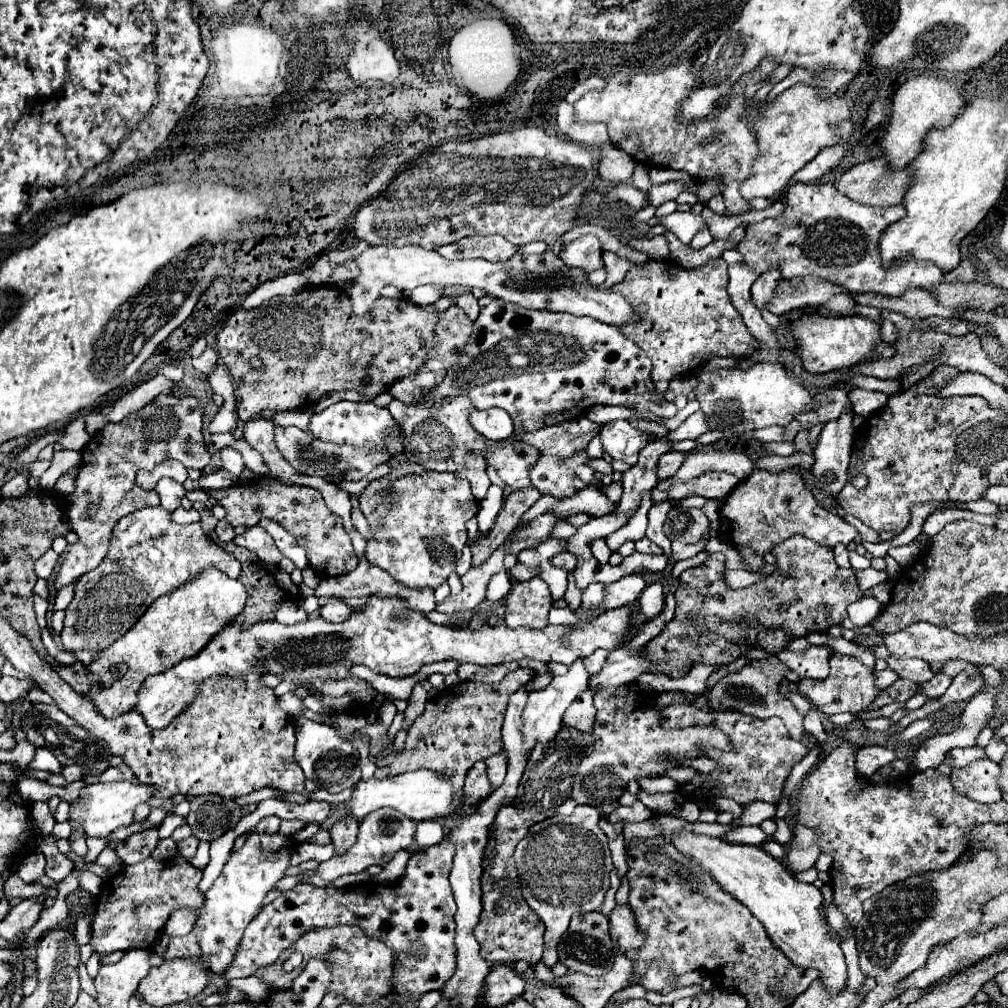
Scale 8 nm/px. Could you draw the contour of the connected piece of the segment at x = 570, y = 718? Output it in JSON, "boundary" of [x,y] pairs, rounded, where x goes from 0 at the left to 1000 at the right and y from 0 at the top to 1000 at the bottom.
{"boundary":[[[580,684],[572,695],[564,701],[564,707],[561,707],[561,717],[559,719],[568,719],[576,725],[582,725],[588,721],[590,715],[590,701],[588,701],[588,688],[586,684]]]}

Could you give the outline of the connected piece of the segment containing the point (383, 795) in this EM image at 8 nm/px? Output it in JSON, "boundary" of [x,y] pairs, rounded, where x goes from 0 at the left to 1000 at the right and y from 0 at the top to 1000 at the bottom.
{"boundary":[[[414,763],[414,765],[402,765],[398,769],[386,771],[386,773],[366,773],[366,775],[356,775],[352,779],[350,791],[344,797],[344,803],[360,814],[366,807],[378,803],[378,801],[390,801],[398,805],[402,811],[406,811],[412,816],[418,814],[434,814],[436,811],[443,811],[449,805],[449,791],[451,783],[445,771],[436,769],[426,763]]]}

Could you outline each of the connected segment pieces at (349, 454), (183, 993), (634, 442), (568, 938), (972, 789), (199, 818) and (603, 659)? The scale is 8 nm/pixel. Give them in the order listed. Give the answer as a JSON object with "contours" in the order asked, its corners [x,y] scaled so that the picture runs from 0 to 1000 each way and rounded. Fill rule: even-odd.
{"contours":[[[[273,424],[273,438],[279,447],[279,451],[289,459],[291,465],[303,471],[314,471],[314,473],[324,473],[332,469],[342,469],[342,475],[348,475],[348,467],[354,467],[354,473],[362,473],[370,463],[382,459],[386,453],[382,449],[350,449],[350,445],[334,445],[334,441],[326,441],[320,438],[311,436],[303,428],[295,424]]],[[[195,949],[195,953],[172,951],[172,953],[164,953],[160,959],[152,959],[148,963],[148,967],[140,973],[138,985],[146,995],[160,999],[160,997],[180,995],[180,993],[186,993],[186,991],[197,987],[205,979],[205,975],[207,975],[207,961],[205,961],[201,949]]],[[[606,418],[598,422],[598,445],[608,453],[624,461],[630,461],[630,453],[642,441],[642,430],[630,426],[624,418]]],[[[576,906],[576,908],[568,908],[566,910],[566,918],[561,924],[561,930],[557,930],[555,934],[555,951],[564,959],[564,963],[572,963],[572,965],[580,965],[584,969],[598,969],[602,963],[606,963],[608,959],[608,936],[604,930],[604,912],[594,906]],[[574,926],[580,926],[580,930]]],[[[973,753],[953,763],[953,769],[945,767],[943,773],[953,789],[959,789],[961,793],[971,797],[985,797],[993,795],[993,783],[989,777],[991,769],[993,763],[989,757],[985,757],[983,753]]],[[[197,789],[189,793],[189,805],[186,809],[186,818],[191,830],[197,834],[211,834],[231,822],[245,807],[241,801],[219,789]]],[[[592,644],[588,650],[584,650],[584,652],[580,652],[578,656],[580,656],[580,662],[584,664],[584,668],[586,670],[592,670],[596,664],[598,664],[598,660],[602,658],[602,646],[600,644]]]]}

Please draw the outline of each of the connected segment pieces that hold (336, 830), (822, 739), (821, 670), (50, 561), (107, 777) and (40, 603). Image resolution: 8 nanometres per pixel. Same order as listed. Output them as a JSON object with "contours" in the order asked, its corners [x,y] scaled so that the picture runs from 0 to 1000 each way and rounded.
{"contours":[[[[336,814],[330,818],[328,826],[328,836],[332,840],[332,848],[342,848],[350,838],[352,838],[352,830],[354,830],[354,814],[346,814],[346,818],[342,818],[342,814]]],[[[805,702],[798,711],[797,721],[799,725],[804,727],[814,739],[820,739],[822,737],[820,728],[817,728],[813,707],[808,702]]],[[[805,640],[799,648],[785,648],[775,646],[771,652],[791,670],[803,672],[803,674],[818,674],[822,670],[822,646],[818,642]]],[[[49,545],[35,559],[35,568],[39,573],[48,574],[52,571],[55,562],[58,559],[59,551]]],[[[120,758],[116,761],[109,761],[97,769],[83,769],[81,774],[84,775],[85,779],[122,774],[128,774],[136,777],[133,767],[124,758]]],[[[35,592],[35,608],[39,622],[43,624],[47,620],[47,596],[43,592]]]]}

